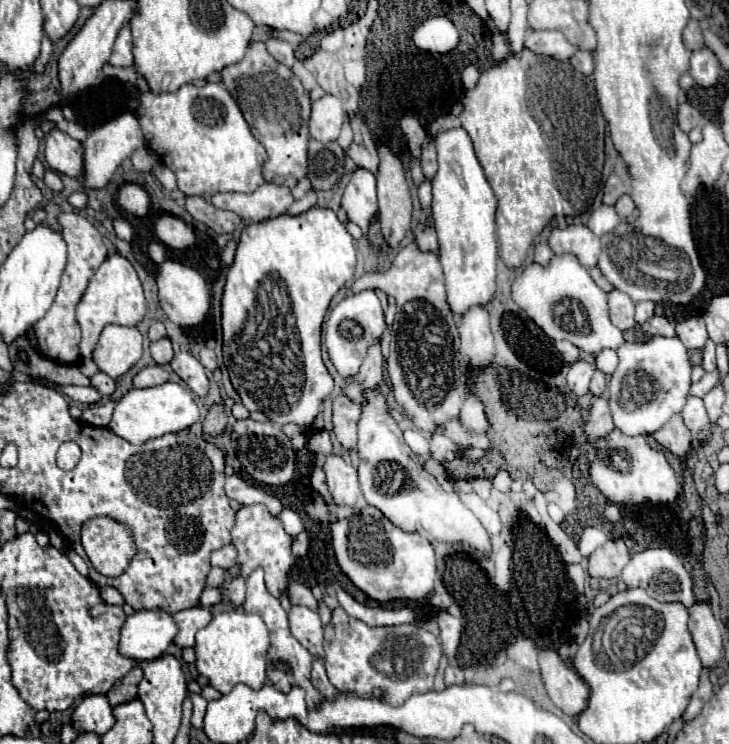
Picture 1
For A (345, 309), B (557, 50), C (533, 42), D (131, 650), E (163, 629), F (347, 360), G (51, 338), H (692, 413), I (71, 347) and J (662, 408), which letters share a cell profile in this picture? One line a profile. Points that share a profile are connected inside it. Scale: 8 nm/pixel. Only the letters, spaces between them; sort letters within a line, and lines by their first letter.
A F
B C
D E
G I
H
J

